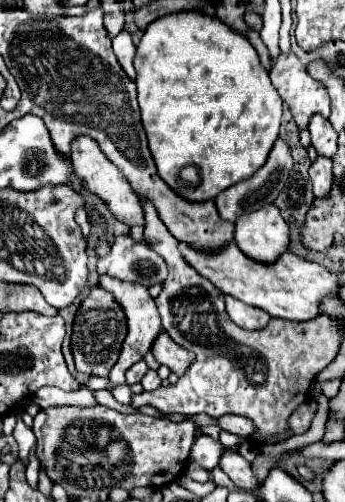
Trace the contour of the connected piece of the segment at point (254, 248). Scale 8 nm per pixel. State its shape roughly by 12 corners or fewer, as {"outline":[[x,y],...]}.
{"outline":[[275,205],[239,217],[235,241],[251,259],[287,251],[289,227]]}

